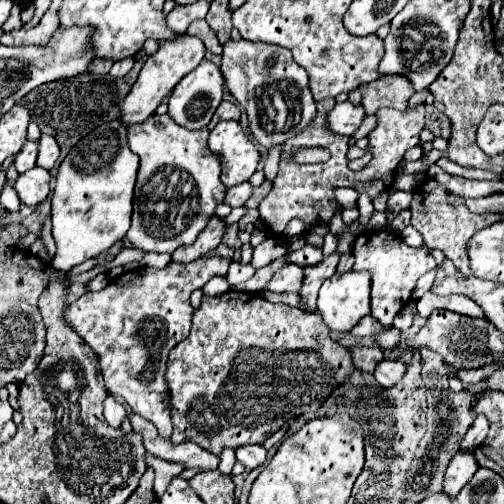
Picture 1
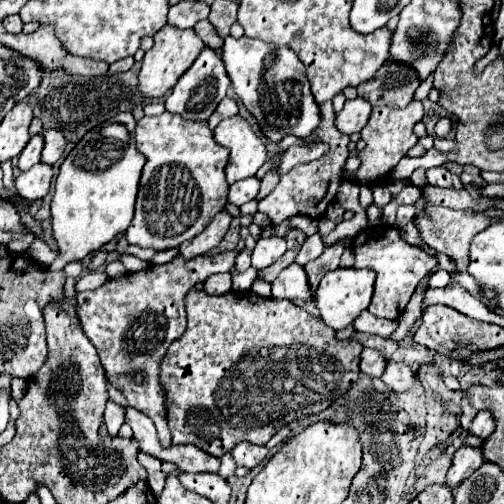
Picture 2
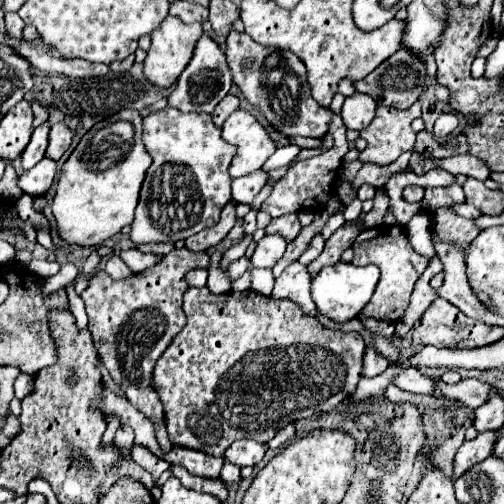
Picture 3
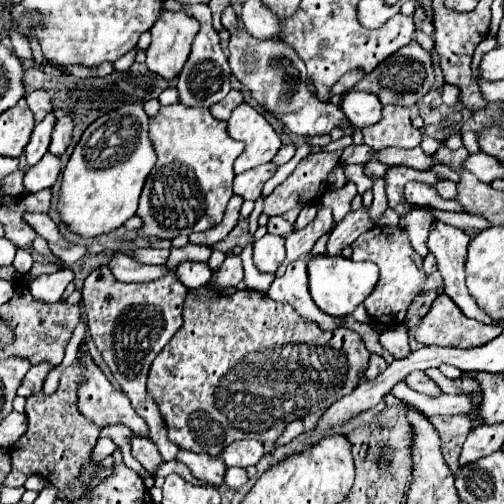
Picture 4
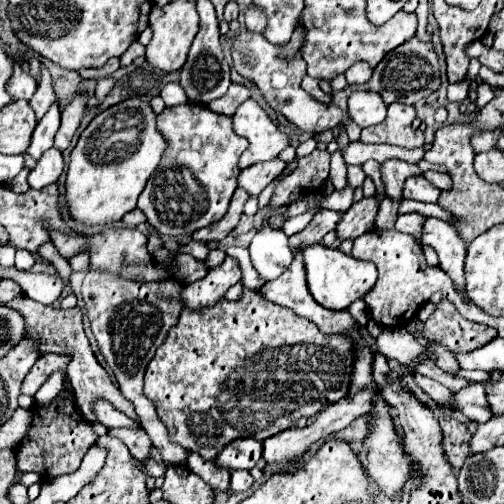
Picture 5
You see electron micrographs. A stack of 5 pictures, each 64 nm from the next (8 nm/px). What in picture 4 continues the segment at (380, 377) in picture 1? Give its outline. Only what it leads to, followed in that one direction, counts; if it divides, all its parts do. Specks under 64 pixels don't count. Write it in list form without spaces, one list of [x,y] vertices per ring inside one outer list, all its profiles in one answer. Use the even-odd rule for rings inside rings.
[[[420,370],[408,374],[408,376],[404,378],[404,382],[406,382],[412,390],[416,390],[416,392],[422,392],[422,394],[428,394],[428,396],[438,396],[438,394],[440,394],[440,388],[438,388],[424,372],[420,372]]]

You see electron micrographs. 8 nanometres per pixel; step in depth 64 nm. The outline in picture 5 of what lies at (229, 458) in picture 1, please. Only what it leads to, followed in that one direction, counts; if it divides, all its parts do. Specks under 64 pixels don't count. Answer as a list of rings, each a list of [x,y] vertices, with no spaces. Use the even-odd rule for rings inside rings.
[[[232,470],[230,472],[230,492],[244,492],[254,484],[254,478],[248,470]]]

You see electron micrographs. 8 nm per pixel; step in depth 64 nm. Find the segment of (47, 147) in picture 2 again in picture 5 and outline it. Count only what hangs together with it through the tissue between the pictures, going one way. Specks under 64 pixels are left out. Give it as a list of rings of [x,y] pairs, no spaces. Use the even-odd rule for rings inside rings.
[[[76,94],[74,100],[72,100],[72,104],[68,104],[64,108],[64,112],[62,112],[62,124],[60,124],[60,128],[58,128],[56,136],[54,136],[54,148],[58,148],[58,150],[64,152],[70,146],[70,140],[72,140],[72,136],[74,136],[80,120],[82,120],[84,112],[86,112],[86,98],[88,98],[86,94]]]

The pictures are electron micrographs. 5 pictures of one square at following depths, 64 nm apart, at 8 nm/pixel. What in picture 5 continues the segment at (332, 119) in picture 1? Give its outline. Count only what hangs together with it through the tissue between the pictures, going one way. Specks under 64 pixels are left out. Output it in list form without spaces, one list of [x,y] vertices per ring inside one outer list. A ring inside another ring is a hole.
[[[352,92],[348,98],[348,114],[360,126],[374,126],[386,118],[386,104],[376,92]]]

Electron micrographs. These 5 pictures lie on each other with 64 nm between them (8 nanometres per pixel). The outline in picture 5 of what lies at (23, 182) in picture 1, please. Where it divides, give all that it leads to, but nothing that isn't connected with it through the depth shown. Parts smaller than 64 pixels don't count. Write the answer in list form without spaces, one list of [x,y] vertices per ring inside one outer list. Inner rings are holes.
[[[50,148],[42,154],[36,168],[28,174],[28,186],[40,190],[48,184],[54,184],[58,180],[58,176],[62,174],[62,170],[64,170],[64,160],[62,160],[60,150]]]

